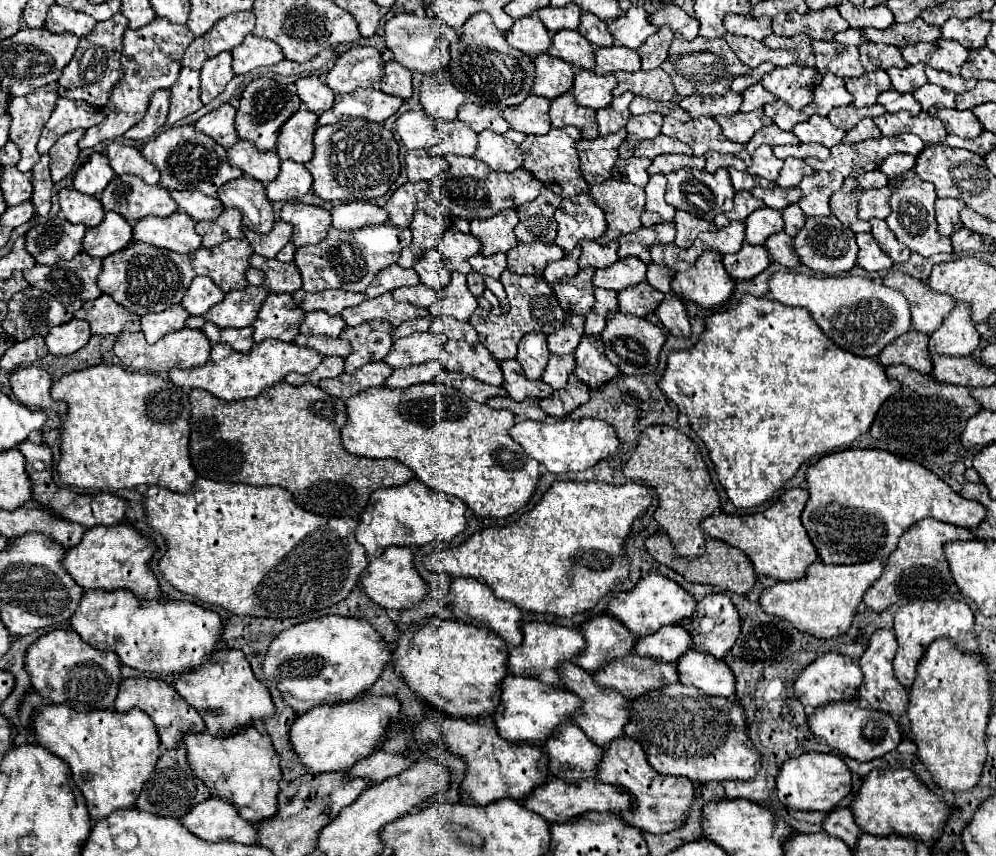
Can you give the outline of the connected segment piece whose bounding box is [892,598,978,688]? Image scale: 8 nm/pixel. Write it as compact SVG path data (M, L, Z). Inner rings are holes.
M916 600L900 606L894 618L894 632L898 640L898 652L894 656L894 676L898 678L900 684L906 688L912 686L914 676L916 676L916 666L918 660L922 658L922 650L928 648L928 644L936 638L950 638L952 642L958 644L958 648L966 654L976 654L978 644L976 644L976 634L974 634L974 616L970 606L964 600Z

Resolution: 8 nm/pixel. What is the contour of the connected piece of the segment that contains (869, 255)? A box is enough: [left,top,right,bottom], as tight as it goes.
[856,234,892,272]

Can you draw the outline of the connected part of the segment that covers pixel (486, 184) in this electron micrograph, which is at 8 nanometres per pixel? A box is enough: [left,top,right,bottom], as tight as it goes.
[432,156,544,220]

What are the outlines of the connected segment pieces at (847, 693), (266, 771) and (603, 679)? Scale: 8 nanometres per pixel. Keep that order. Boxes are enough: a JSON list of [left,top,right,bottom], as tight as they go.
[[794,652,862,706],[180,726,280,824],[592,654,678,700]]

